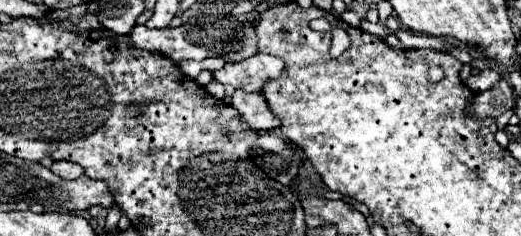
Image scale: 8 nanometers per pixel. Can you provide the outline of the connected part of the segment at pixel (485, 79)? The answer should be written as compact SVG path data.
M485 69L477 75L471 75L467 81L465 81L465 87L469 87L473 93L479 93L483 89L489 89L493 83L497 83L501 79L501 75L495 71L495 69Z

